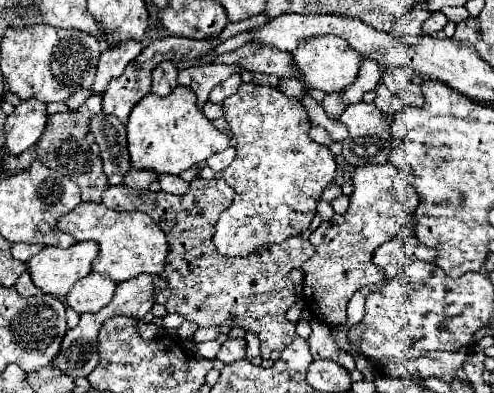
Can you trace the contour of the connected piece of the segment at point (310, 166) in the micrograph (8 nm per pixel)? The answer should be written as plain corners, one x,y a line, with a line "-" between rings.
243,83
237,93
233,93
223,103
225,121
229,123
235,139
237,139
237,155
229,167
223,171
225,183
235,189
235,197
231,207
219,217
215,225
213,243
219,253
231,257
245,257
255,247
263,243
281,243
291,235
299,235
303,229
309,227
311,219
315,217
315,205
321,199
321,193
329,181
335,179
335,161
333,153
315,143
309,137
311,121
307,111
303,109
301,101
287,97
277,87

